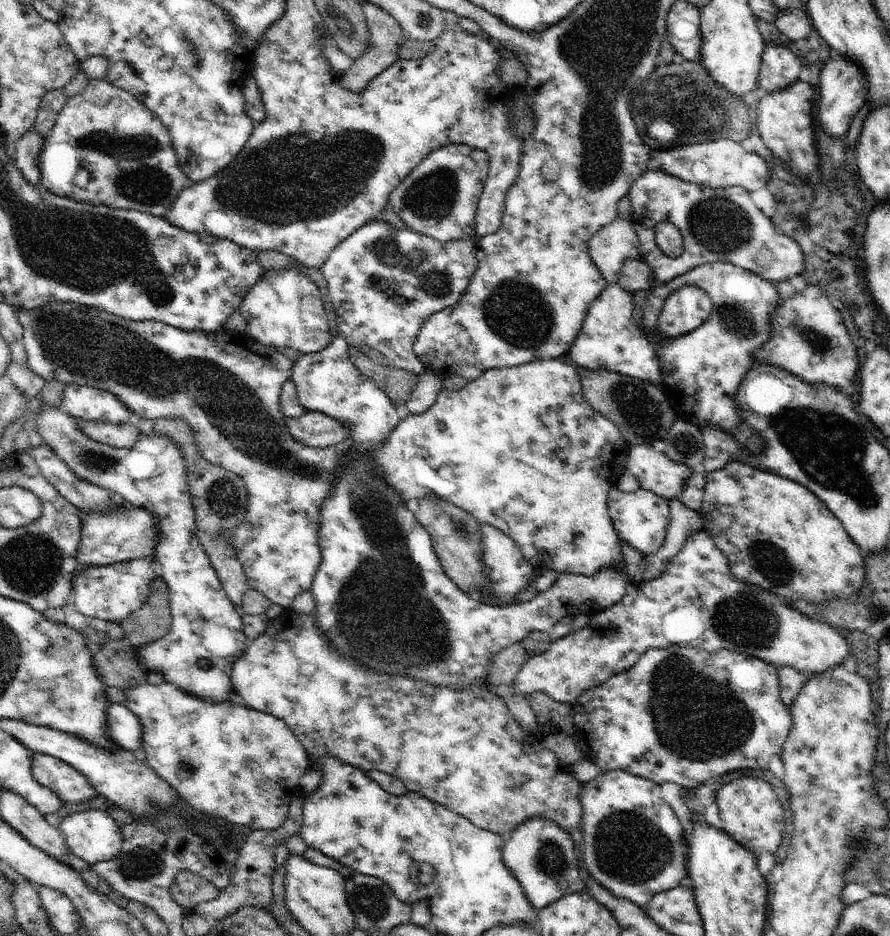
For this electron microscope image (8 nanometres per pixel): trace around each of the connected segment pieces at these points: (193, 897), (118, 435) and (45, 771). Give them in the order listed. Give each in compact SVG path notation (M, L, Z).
M182 871L178 872L177 878L174 880L169 892L177 904L185 907L186 914L186 908L193 910L198 903L216 899L221 890L199 874Z
M74 420L81 432L84 432L91 440L115 448L130 449L142 438L139 426L134 426L130 422L112 423Z
M34 753L31 763L32 777L41 785L50 788L62 801L81 802L96 798L98 794L73 767L46 753Z

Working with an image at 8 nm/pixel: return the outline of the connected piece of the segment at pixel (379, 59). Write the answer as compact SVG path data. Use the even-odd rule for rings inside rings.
M362 3L361 8L371 35L371 46L361 58L354 61L350 68L341 74L339 80L341 86L353 94L361 94L372 80L375 80L384 70L400 60L397 56L399 45L406 39L398 22L395 22L390 14L371 3Z

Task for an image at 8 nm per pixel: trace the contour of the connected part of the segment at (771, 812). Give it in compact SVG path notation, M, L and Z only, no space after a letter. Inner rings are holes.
M736 778L720 788L714 805L720 808L724 833L743 848L749 849L756 858L764 852L775 854L778 851L784 836L785 810L768 782L760 778Z

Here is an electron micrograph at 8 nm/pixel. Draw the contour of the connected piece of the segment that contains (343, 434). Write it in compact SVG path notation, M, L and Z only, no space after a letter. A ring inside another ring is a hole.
M307 411L300 417L288 417L285 422L289 434L308 447L340 445L349 436L344 423L322 412Z

